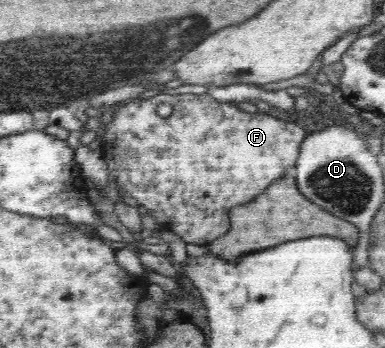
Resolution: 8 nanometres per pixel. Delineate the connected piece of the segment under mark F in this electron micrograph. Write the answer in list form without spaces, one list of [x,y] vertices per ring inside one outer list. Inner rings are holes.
[[[160,93],[153,96],[153,98],[147,98],[147,100],[136,97],[121,103],[123,106],[113,114],[113,121],[106,125],[106,131],[102,138],[104,145],[102,148],[103,156],[105,162],[108,164],[109,174],[111,178],[116,178],[117,184],[120,187],[119,192],[124,192],[132,196],[137,200],[139,205],[145,206],[149,210],[160,226],[159,231],[171,230],[171,232],[178,234],[186,244],[206,244],[225,234],[229,230],[229,216],[225,214],[225,210],[229,210],[235,204],[247,204],[247,202],[251,202],[253,198],[257,198],[259,194],[263,194],[265,188],[271,182],[283,178],[287,174],[287,170],[291,166],[295,166],[297,154],[299,154],[299,144],[304,142],[305,138],[305,130],[297,124],[273,118],[273,116],[268,114],[243,111],[238,108],[236,103],[219,102],[219,100],[214,100],[211,96],[208,96],[207,93],[199,94],[199,96],[195,94],[169,96],[169,94]],[[165,103],[171,104],[173,113],[168,118],[161,118],[161,116],[157,116],[157,107]]]

